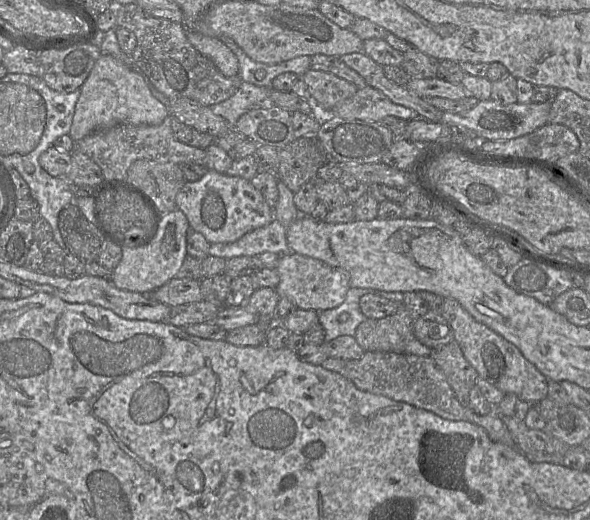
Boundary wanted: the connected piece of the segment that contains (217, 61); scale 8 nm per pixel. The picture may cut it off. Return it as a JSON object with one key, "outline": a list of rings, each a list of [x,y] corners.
{"outline":[[[186,30],[191,45],[202,55],[210,59],[226,77],[239,75],[239,62],[236,55],[218,38],[199,32]]]}

